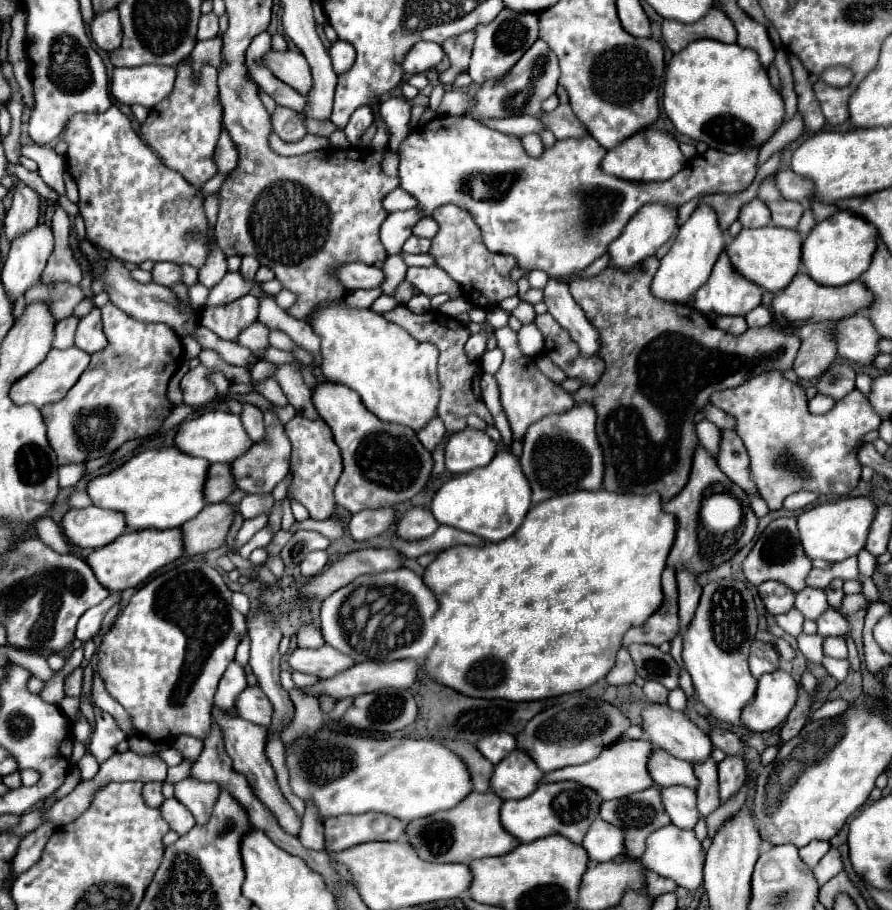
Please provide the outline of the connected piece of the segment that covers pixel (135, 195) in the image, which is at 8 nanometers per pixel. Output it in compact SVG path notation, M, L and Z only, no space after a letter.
M110 106L102 114L70 116L62 138L68 144L66 166L78 184L78 208L92 244L132 264L166 260L200 268L206 262L214 236L204 212L202 190L166 168L132 130L128 116L118 106Z

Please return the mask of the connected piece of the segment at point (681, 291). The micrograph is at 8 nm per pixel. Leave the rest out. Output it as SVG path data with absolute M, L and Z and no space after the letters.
M696 208L694 214L680 226L678 236L670 252L660 260L660 268L652 280L652 296L662 302L682 302L686 304L702 284L710 278L712 266L716 264L720 252L724 250L722 230L718 228L718 220L714 220L714 212L710 208Z

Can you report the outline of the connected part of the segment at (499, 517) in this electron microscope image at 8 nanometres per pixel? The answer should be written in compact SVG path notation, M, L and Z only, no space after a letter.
M498 450L494 460L486 468L454 476L446 484L442 484L442 488L434 494L430 506L438 524L470 532L488 542L500 542L512 536L526 518L528 508L530 486L526 484L526 476L522 476L522 468L518 468L518 458L512 452L504 450Z

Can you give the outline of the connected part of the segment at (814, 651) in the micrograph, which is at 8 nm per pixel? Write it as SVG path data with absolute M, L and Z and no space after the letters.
M802 634L802 636L798 636L798 650L804 654L806 660L810 660L814 664L822 662L822 658L824 658L822 644L824 644L824 636L820 636L820 634L812 634L812 636Z

